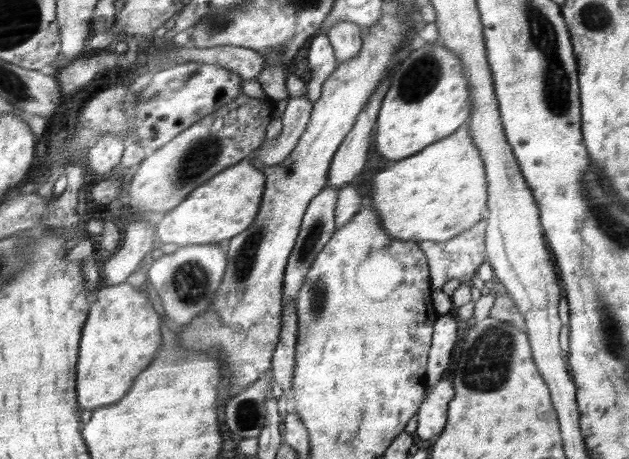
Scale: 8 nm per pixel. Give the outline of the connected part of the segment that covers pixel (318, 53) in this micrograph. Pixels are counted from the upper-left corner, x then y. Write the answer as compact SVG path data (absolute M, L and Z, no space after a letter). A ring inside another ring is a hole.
M327 34L315 36L308 50L311 80L307 84L307 96L312 105L320 98L323 82L336 70L334 48L327 37Z

